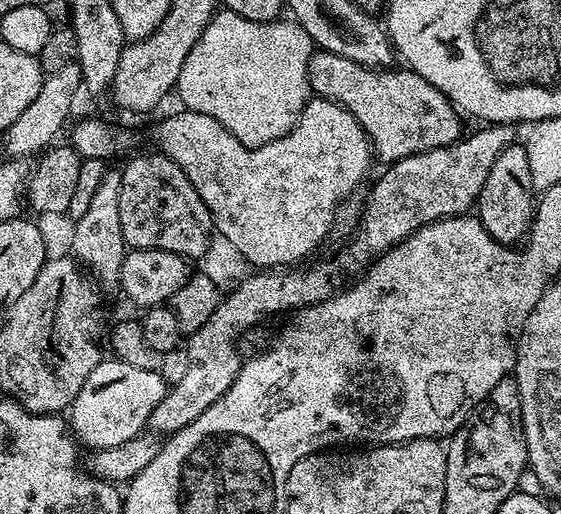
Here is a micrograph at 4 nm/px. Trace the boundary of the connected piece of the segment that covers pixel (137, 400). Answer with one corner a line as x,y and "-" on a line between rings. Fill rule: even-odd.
105,358
97,366
93,366
93,374
85,378
85,386
81,386
81,394
77,394
69,409
69,428
76,441
84,449
116,448
121,442
129,442
129,438
140,435
147,428
147,420
153,414
161,398
165,398
168,383
159,370
137,370
137,366
129,366
129,362
118,358

